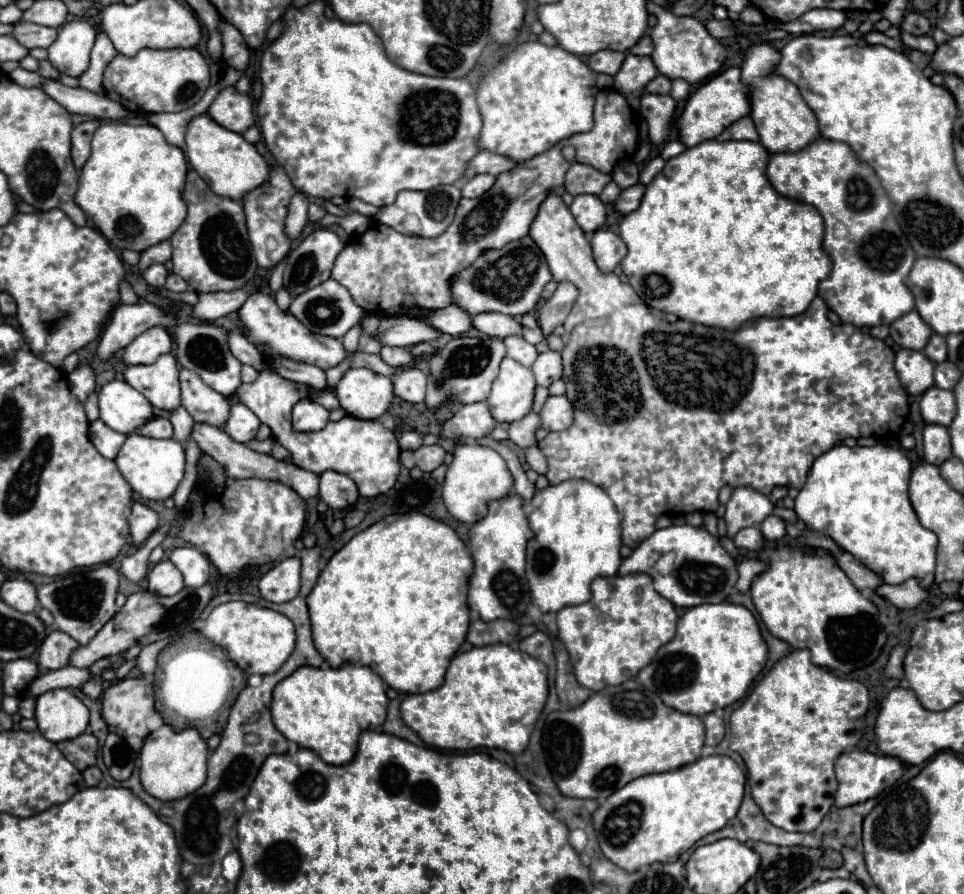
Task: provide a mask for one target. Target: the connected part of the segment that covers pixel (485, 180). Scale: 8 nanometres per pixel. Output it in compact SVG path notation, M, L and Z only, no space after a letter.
M477 174L469 182L465 182L461 192L465 198L475 198L475 196L481 196L483 192L487 192L487 188L491 188L493 182L495 182L495 176L491 176L491 174Z

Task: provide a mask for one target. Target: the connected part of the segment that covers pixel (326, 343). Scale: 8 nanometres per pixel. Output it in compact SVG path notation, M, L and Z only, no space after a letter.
M253 292L247 298L247 302L241 306L239 318L241 318L241 326L247 330L247 340L251 340L255 346L267 344L271 354L279 354L279 356L285 356L291 360L307 362L307 364L319 366L323 370L337 366L347 358L347 352L345 352L341 340L311 332L305 324L299 324L299 320L295 320L295 316L279 310L279 306L275 304L275 300L269 294Z

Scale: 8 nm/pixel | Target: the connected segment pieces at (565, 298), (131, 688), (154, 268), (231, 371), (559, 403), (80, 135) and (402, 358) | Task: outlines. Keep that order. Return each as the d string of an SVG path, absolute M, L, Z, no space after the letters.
M559 282L553 296L537 310L537 322L543 332L543 338L547 338L559 324L565 322L575 302L575 296L577 296L577 288L573 284Z
M125 678L119 680L115 684L111 684L105 694L103 694L103 702L101 702L101 714L103 720L107 722L111 732L119 732L119 736L129 738L129 736L139 736L145 738L149 734L147 730L147 722L145 718L151 716L155 712L153 706L153 684L149 678Z
M151 264L151 266L143 272L143 278L145 278L145 282L147 282L151 288L163 288L165 278L167 278L167 270L165 270L163 264Z
M183 322L177 324L173 332L173 342L177 350L177 360L183 368L193 370L201 376L201 380L211 386L215 392L223 396L231 396L235 388L241 384L241 362L229 350L229 332L221 326L213 326L211 322Z
M549 396L541 408L541 426L545 430L569 428L573 420L573 408L567 396Z
M87 120L81 122L73 128L71 132L71 158L75 168L83 168L83 164L87 162L87 156L91 154L91 136L95 132L95 128L99 128L99 120Z
M383 346L379 356L383 358L385 364L389 366L395 366L395 368L403 368L403 366L411 366L413 364L413 356L407 356L407 348L389 348L389 346Z

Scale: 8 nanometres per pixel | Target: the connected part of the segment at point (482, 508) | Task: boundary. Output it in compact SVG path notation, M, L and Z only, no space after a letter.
M459 444L453 452L453 462L449 464L445 482L443 482L443 502L449 514L461 522L475 524L487 514L487 504L511 494L513 476L507 472L505 460L487 446L479 444Z

